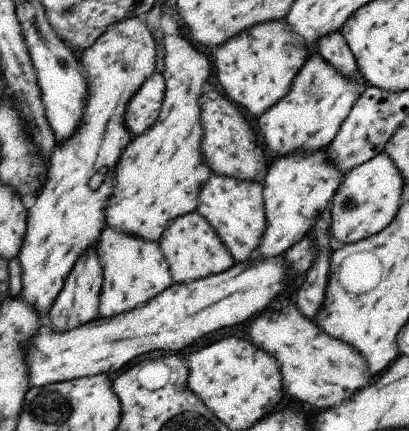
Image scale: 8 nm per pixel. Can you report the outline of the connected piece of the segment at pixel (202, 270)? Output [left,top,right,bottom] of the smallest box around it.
[158,210,236,284]

